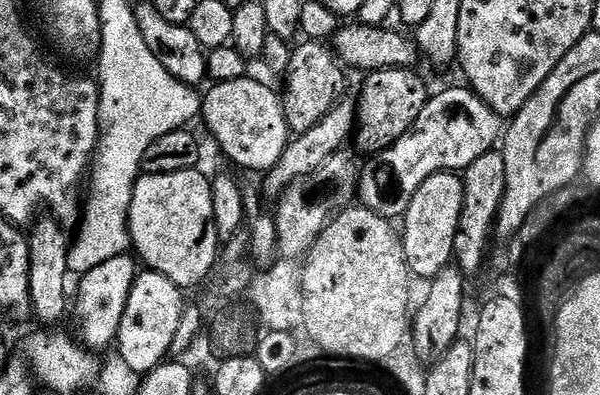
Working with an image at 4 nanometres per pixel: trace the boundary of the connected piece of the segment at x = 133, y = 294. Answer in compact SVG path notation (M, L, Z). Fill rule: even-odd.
M147 269L135 279L124 309L117 338L117 351L137 375L146 375L164 362L185 308L182 288L163 274Z

